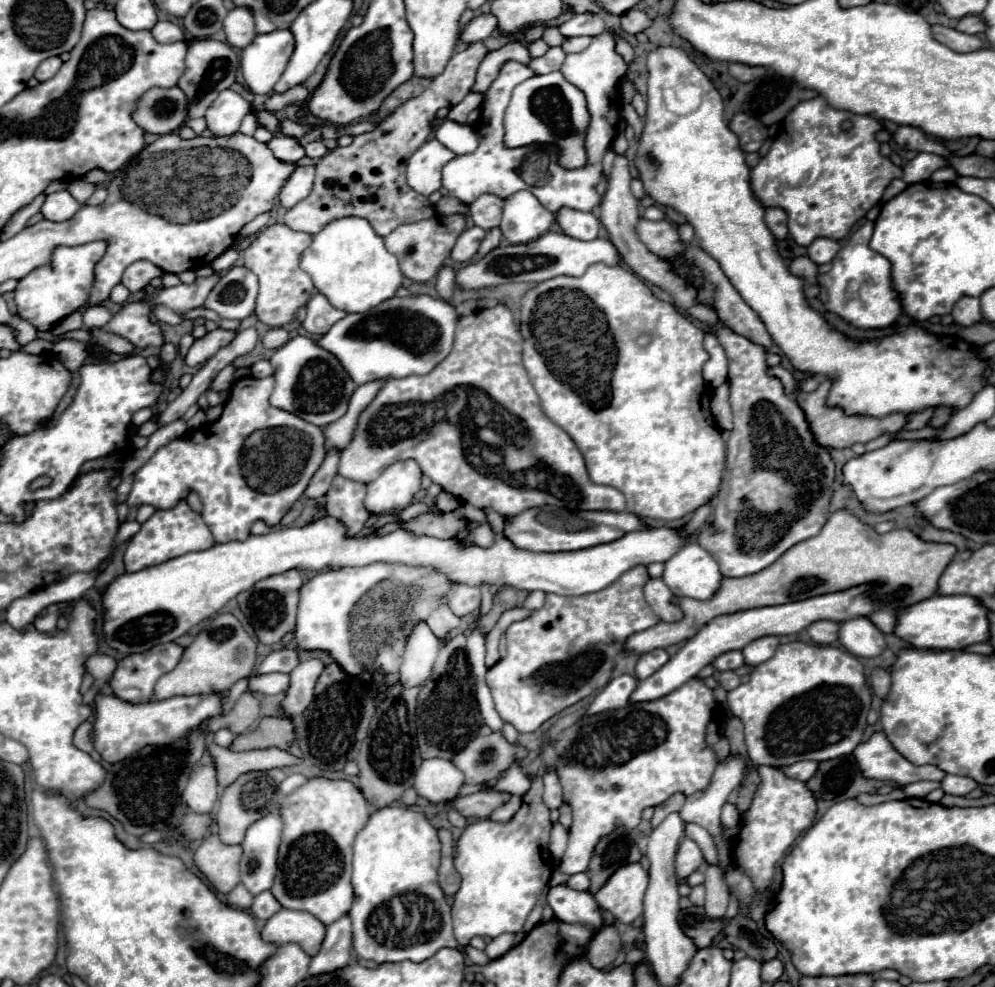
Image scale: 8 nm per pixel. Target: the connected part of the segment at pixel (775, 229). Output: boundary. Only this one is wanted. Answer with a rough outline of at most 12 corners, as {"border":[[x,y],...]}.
{"border":[[780,207],[766,209],[766,225],[776,239],[788,235],[786,213]]}

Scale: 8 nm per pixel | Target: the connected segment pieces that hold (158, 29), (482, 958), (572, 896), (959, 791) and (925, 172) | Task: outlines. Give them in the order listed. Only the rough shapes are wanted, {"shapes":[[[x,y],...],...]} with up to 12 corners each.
{"shapes":[[[158,21],[152,35],[160,43],[186,39],[184,31],[170,21]],[[464,947],[474,965],[488,965],[490,957],[474,947]],[[550,889],[560,921],[604,927],[602,909],[588,891]],[[946,775],[942,789],[950,795],[968,795],[978,783],[962,775]],[[918,153],[904,165],[908,185],[928,181],[936,169],[948,167],[944,157]]]}

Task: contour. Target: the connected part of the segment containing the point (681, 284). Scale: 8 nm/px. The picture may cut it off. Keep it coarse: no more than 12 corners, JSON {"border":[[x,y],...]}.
{"border":[[616,155],[600,221],[624,263],[708,327],[722,323],[698,289],[638,239],[638,199]]}

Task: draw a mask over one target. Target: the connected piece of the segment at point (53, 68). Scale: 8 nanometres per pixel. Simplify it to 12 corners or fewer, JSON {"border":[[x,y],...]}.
{"border":[[50,57],[40,63],[34,77],[48,81],[62,65],[60,57]]}

